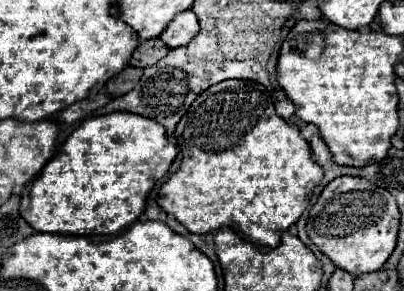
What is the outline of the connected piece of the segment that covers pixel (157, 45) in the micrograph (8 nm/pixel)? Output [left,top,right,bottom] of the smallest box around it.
[130,39,170,67]

